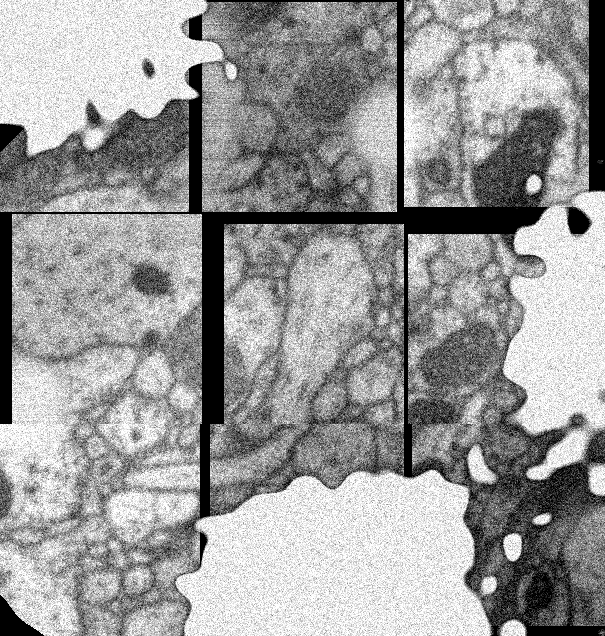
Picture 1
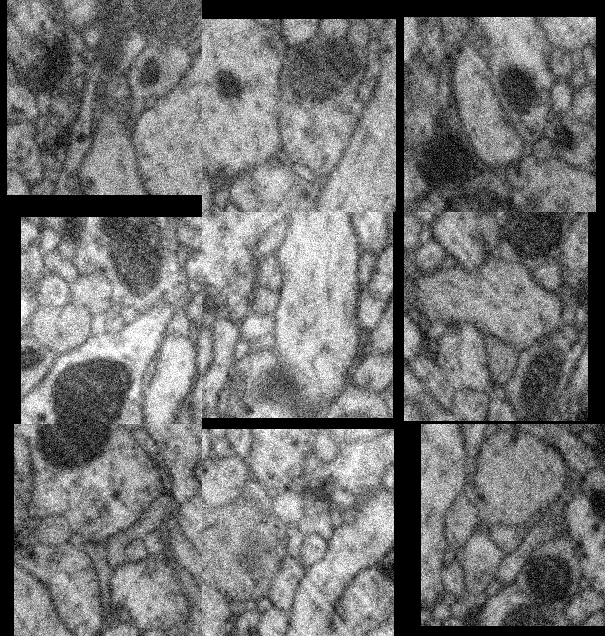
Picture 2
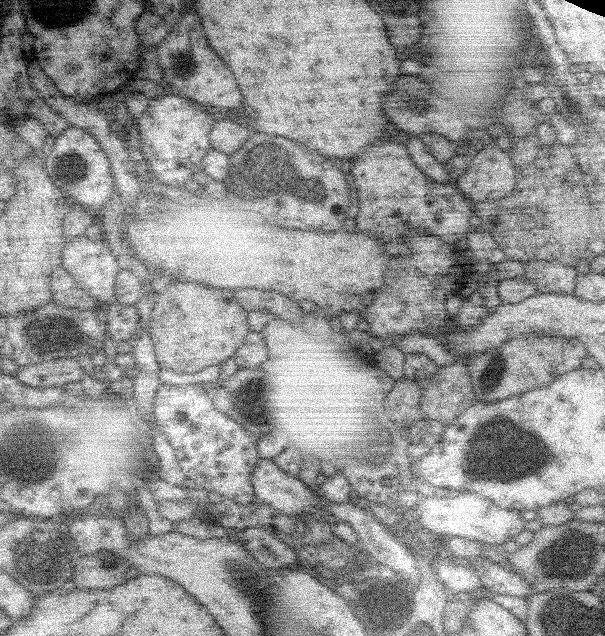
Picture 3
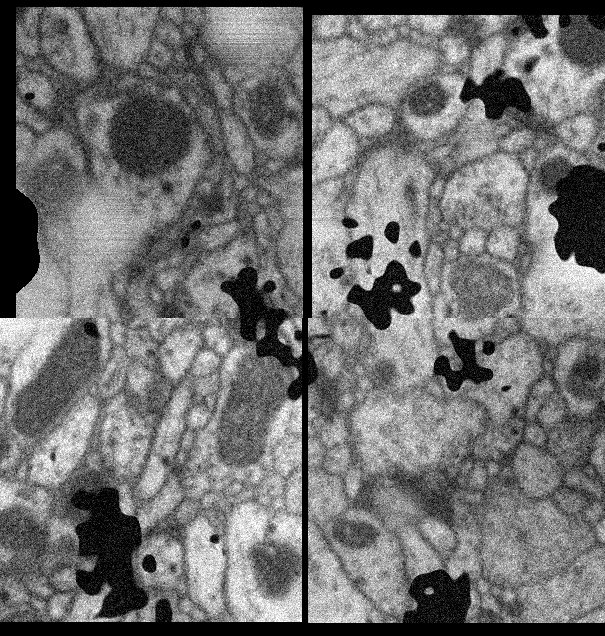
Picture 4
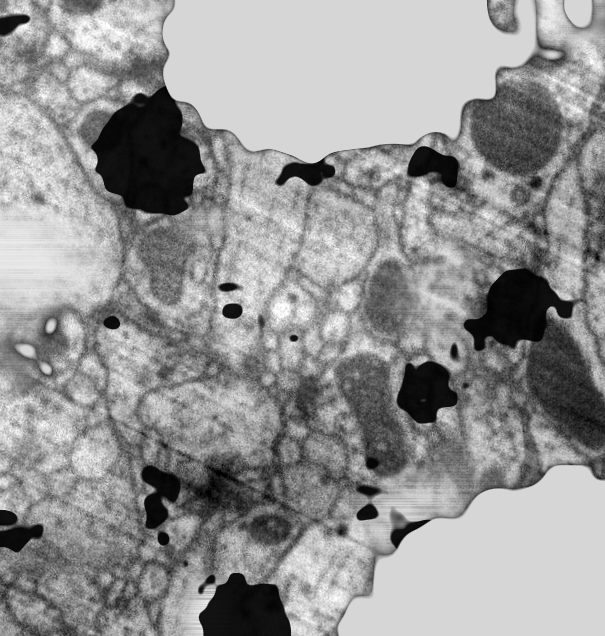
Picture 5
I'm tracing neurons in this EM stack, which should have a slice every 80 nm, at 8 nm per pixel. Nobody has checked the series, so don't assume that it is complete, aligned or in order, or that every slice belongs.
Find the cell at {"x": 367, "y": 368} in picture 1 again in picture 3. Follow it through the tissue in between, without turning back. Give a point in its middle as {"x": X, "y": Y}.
{"x": 283, "y": 339}

